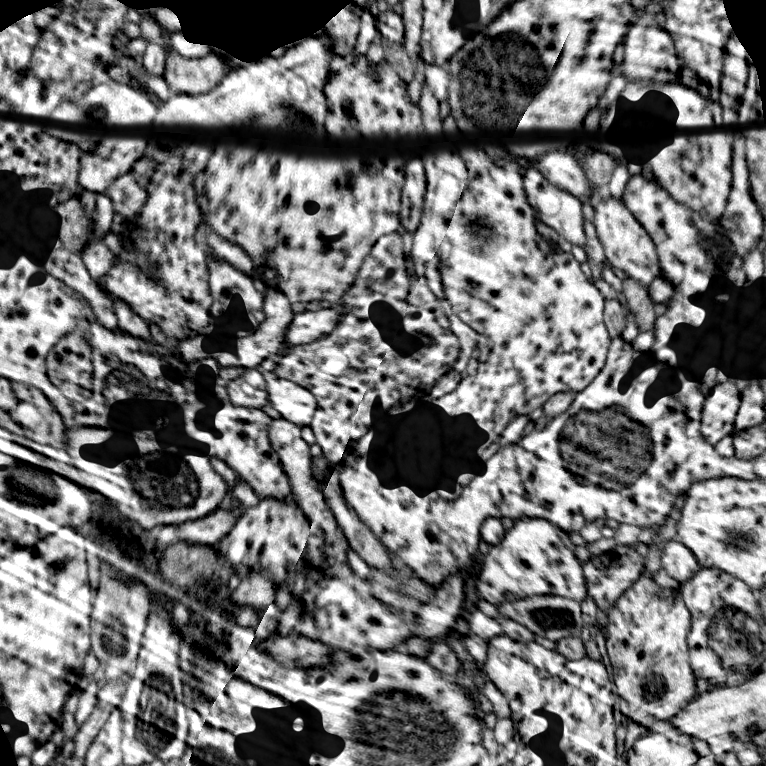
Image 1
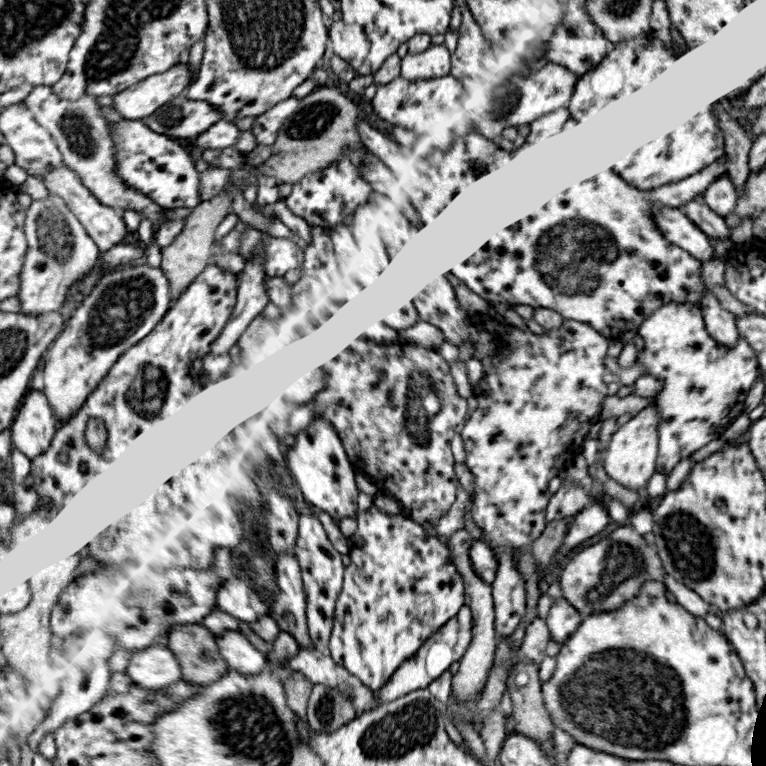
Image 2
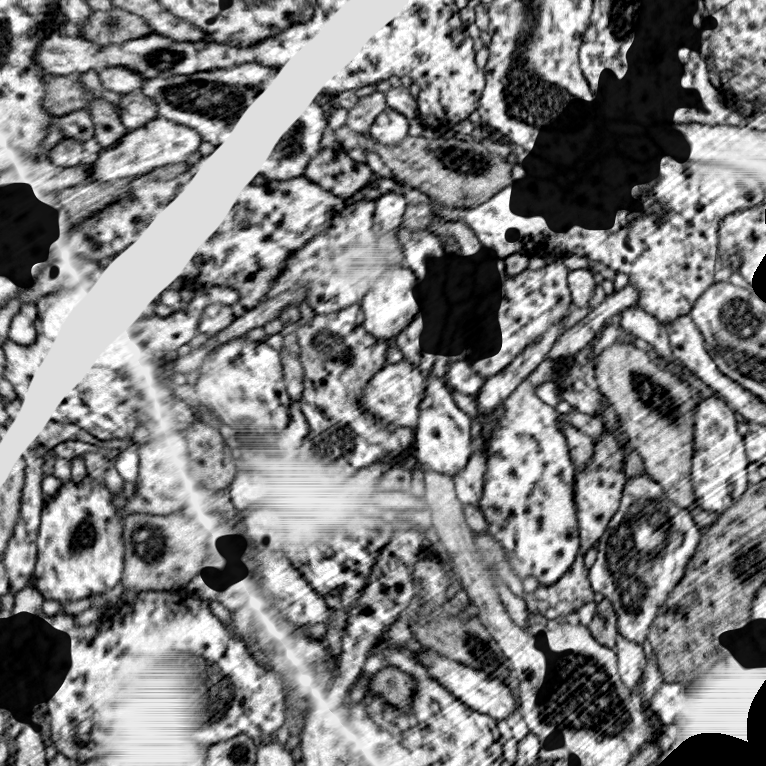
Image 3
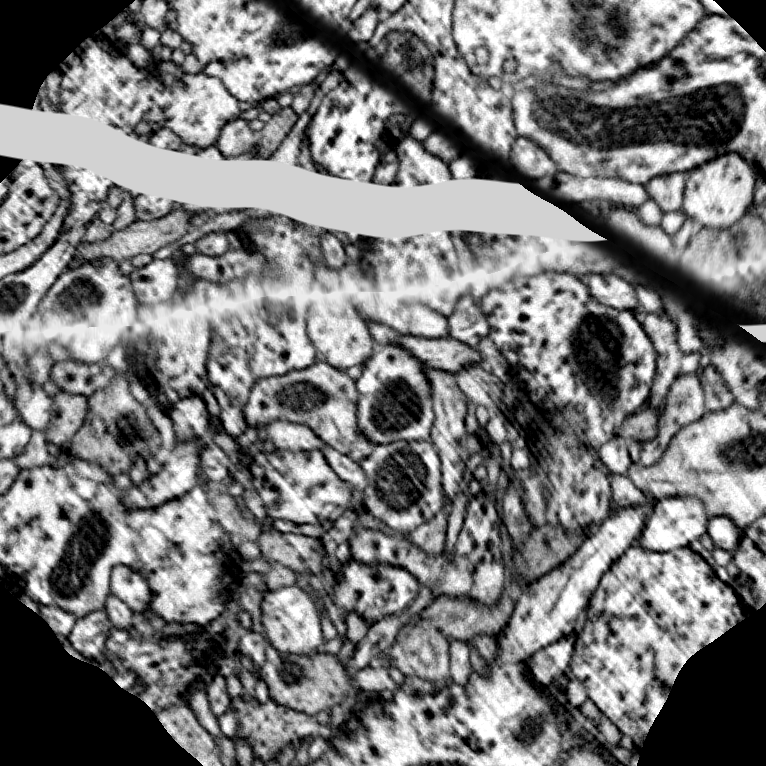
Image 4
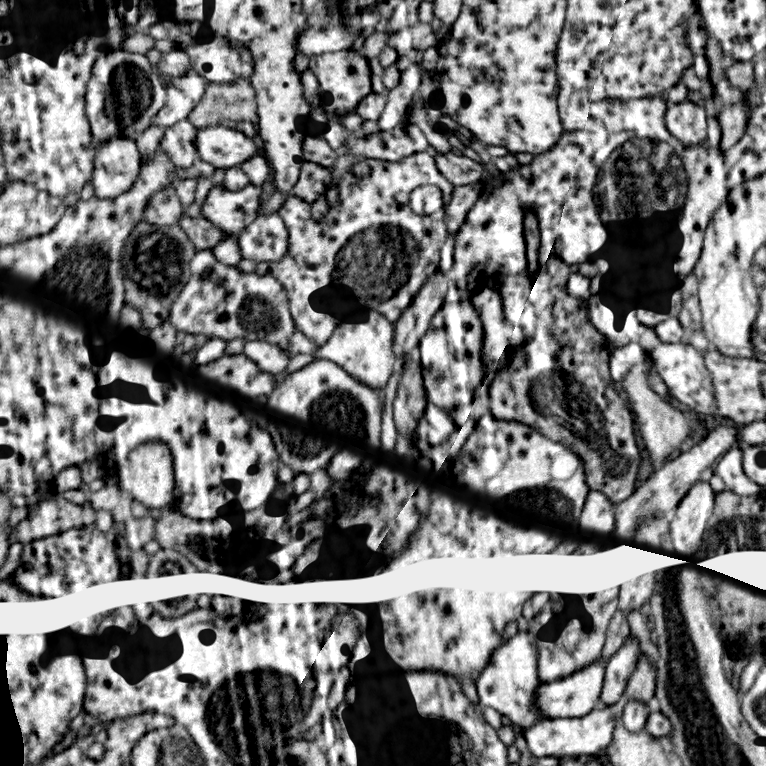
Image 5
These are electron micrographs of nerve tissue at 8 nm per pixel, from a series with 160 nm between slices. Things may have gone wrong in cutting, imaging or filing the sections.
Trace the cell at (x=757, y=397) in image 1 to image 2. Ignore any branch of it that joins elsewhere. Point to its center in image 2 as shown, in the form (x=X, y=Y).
(x=704, y=218)

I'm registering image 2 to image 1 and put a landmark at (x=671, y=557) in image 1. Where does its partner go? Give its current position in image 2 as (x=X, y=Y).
(x=555, y=86)

